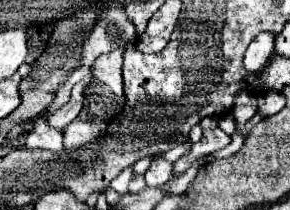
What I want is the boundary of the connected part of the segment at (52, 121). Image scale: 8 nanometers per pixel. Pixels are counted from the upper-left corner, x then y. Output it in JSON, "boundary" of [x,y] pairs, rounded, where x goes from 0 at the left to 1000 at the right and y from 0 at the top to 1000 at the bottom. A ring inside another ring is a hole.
{"boundary":[[[297,357],[297,376],[283,376],[276,395],[262,395],[255,405],[255,424],[248,424],[248,462],[241,462],[241,481],[221,500],[221,510],[207,510],[200,529],[186,529],[159,576],[166,576],[166,595],[179,605],[179,614],[200,614],[200,624],[214,624],[269,538],[276,538],[276,519],[283,519],[283,443],[290,443],[290,414],[297,414],[297,395],[310,395],[310,357]]]}

